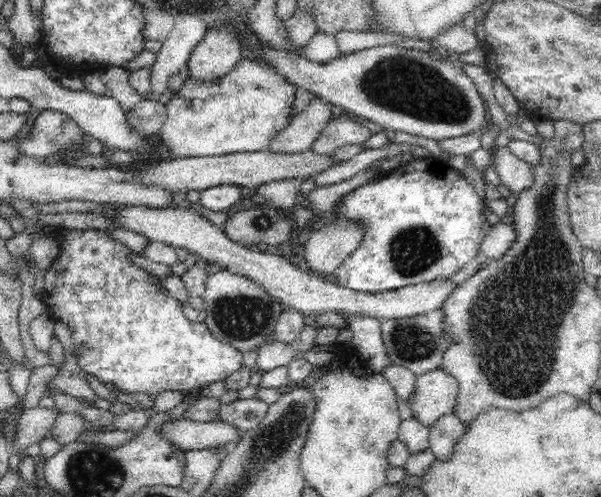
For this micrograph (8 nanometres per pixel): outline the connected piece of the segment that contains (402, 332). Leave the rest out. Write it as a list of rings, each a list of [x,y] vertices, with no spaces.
[[[441,308],[430,313],[404,317],[404,319],[386,319],[379,323],[381,344],[392,365],[403,367],[416,377],[426,375],[430,371],[439,369],[442,361],[442,352],[451,344],[449,337],[443,333],[443,313]]]

